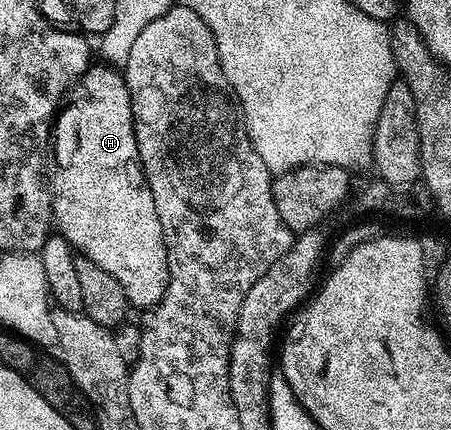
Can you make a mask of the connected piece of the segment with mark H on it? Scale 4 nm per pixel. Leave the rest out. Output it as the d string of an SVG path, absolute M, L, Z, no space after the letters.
M93 64L75 83L65 105L55 115L53 165L63 166L59 178L49 178L49 189L59 190L59 202L51 202L51 206L59 206L59 214L53 219L58 233L82 257L105 268L105 272L125 288L132 307L157 305L165 296L169 280L167 245L157 216L157 204L153 204L153 192L149 192L147 177L139 162L129 88L116 67Z

